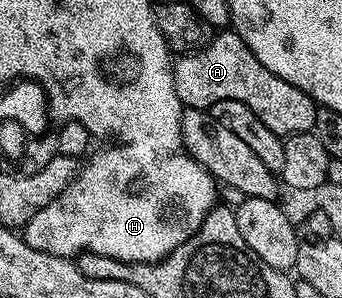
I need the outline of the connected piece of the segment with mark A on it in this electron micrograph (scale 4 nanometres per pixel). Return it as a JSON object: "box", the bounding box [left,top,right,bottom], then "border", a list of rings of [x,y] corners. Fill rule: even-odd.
{"box":[172,29,318,137],"border":[[[233,29],[219,30],[207,47],[179,54],[172,66],[176,97],[180,97],[183,108],[208,109],[216,101],[244,101],[272,133],[289,137],[313,132],[318,104],[308,93],[296,89],[296,85],[288,85],[284,77],[276,77],[276,73],[264,69],[264,65],[256,61],[256,53],[244,45]]]}

